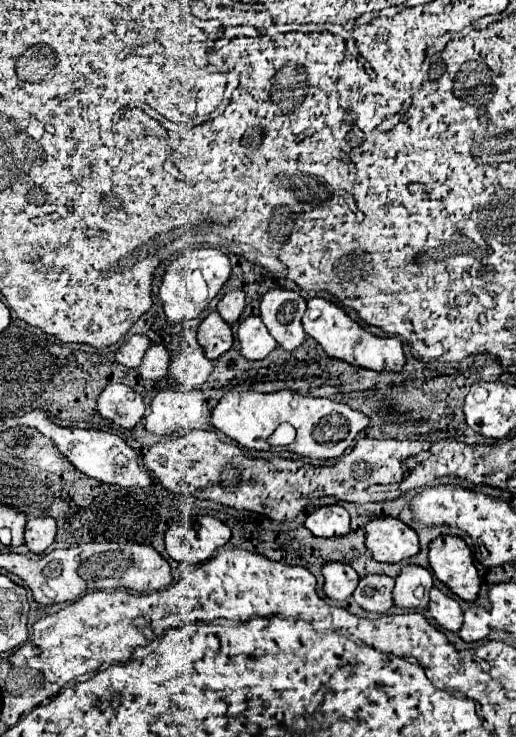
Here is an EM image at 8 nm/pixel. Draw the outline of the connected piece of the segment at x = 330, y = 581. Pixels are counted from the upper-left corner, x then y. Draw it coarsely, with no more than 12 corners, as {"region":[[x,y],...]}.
{"region":[[346,563],[324,565],[324,593],[334,601],[350,597],[360,575]]}

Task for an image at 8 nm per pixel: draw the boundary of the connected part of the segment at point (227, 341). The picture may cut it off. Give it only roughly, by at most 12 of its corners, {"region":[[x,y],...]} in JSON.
{"region":[[214,311],[198,327],[204,355],[216,361],[232,343],[230,325]]}

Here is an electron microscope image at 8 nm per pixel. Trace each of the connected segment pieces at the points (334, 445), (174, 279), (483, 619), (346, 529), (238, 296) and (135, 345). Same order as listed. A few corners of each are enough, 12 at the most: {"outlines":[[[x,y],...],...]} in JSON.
{"outlines":[[[230,389],[212,425],[250,451],[272,451],[280,423],[294,453],[340,457],[370,419],[296,391]],[[194,249],[160,285],[168,323],[196,319],[230,279],[228,255]],[[472,605],[464,613],[460,637],[466,643],[486,639],[490,613]],[[340,505],[308,515],[304,525],[316,537],[350,533],[350,515]],[[242,291],[226,293],[218,313],[232,325],[246,305]],[[134,335],[116,361],[128,369],[142,363],[150,339]]]}

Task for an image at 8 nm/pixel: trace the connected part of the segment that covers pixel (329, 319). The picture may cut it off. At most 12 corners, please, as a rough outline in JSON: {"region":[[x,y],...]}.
{"region":[[314,297],[304,331],[328,357],[400,373],[402,341],[364,331],[334,303]]}

